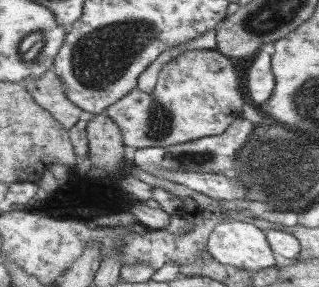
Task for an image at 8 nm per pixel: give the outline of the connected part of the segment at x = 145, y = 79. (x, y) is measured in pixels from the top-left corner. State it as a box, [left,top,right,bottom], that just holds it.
[136,29,216,93]

